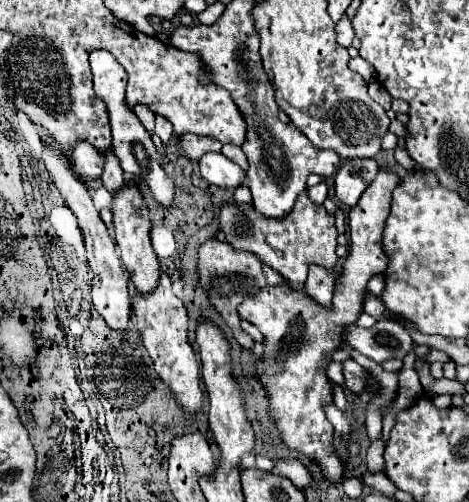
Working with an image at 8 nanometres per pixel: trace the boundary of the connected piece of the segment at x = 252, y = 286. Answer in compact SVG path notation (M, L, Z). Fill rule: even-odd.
M215 238L207 240L201 248L199 248L199 282L203 286L203 290L209 294L211 304L219 310L219 314L223 316L223 320L227 322L227 326L233 330L235 340L251 352L253 348L253 338L249 334L245 334L239 326L239 312L237 306L241 302L245 302L247 298L253 298L261 288L267 286L267 278L263 274L263 264L259 262L259 258L255 258L255 254L247 254L245 250L235 250L231 244L227 242L219 242Z

